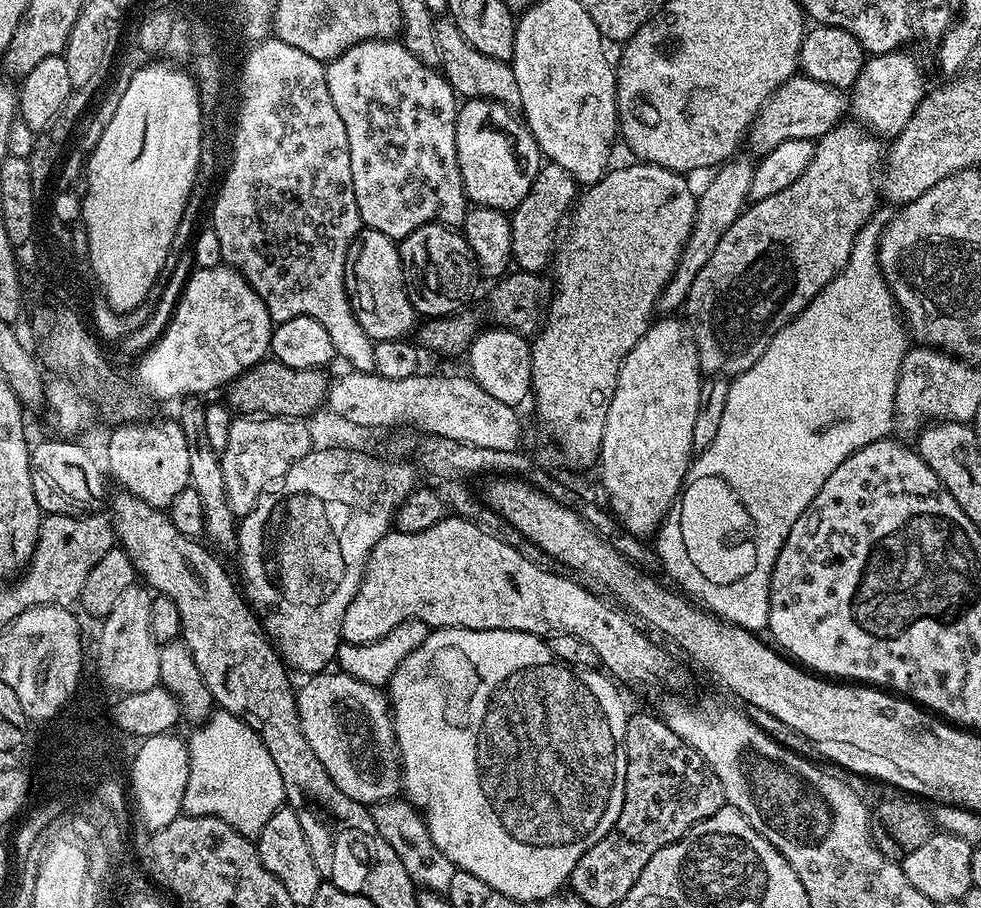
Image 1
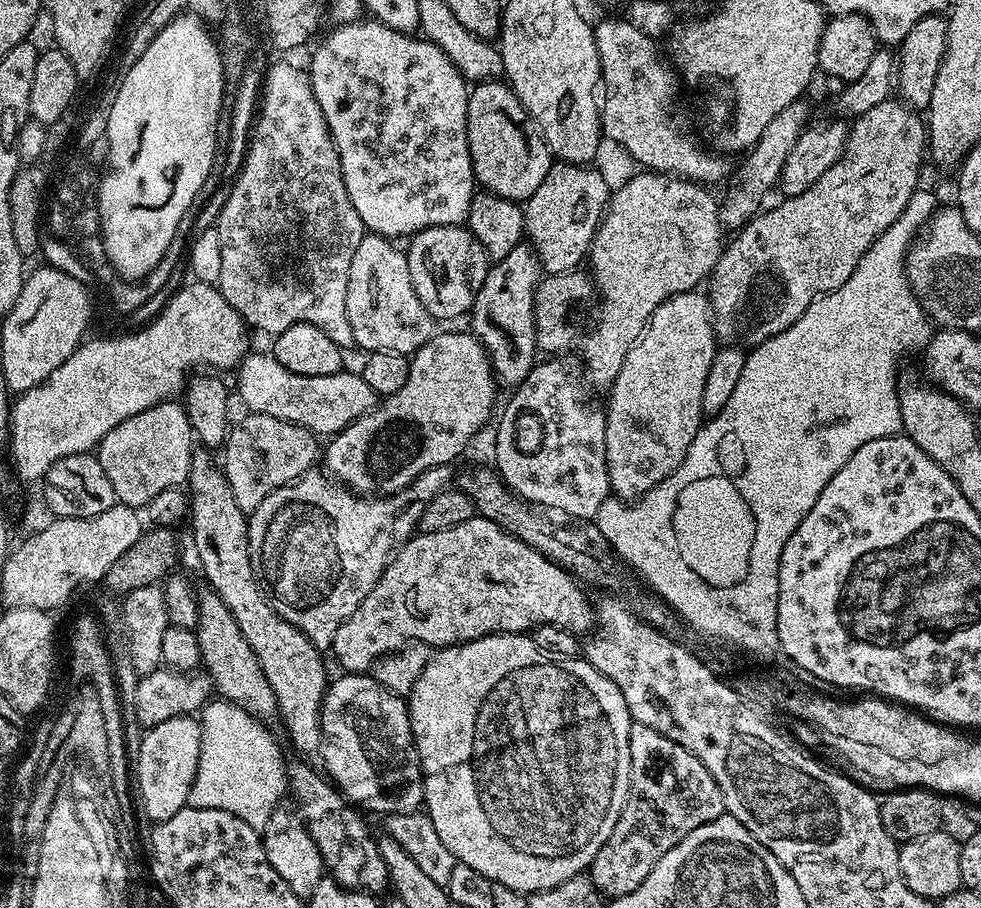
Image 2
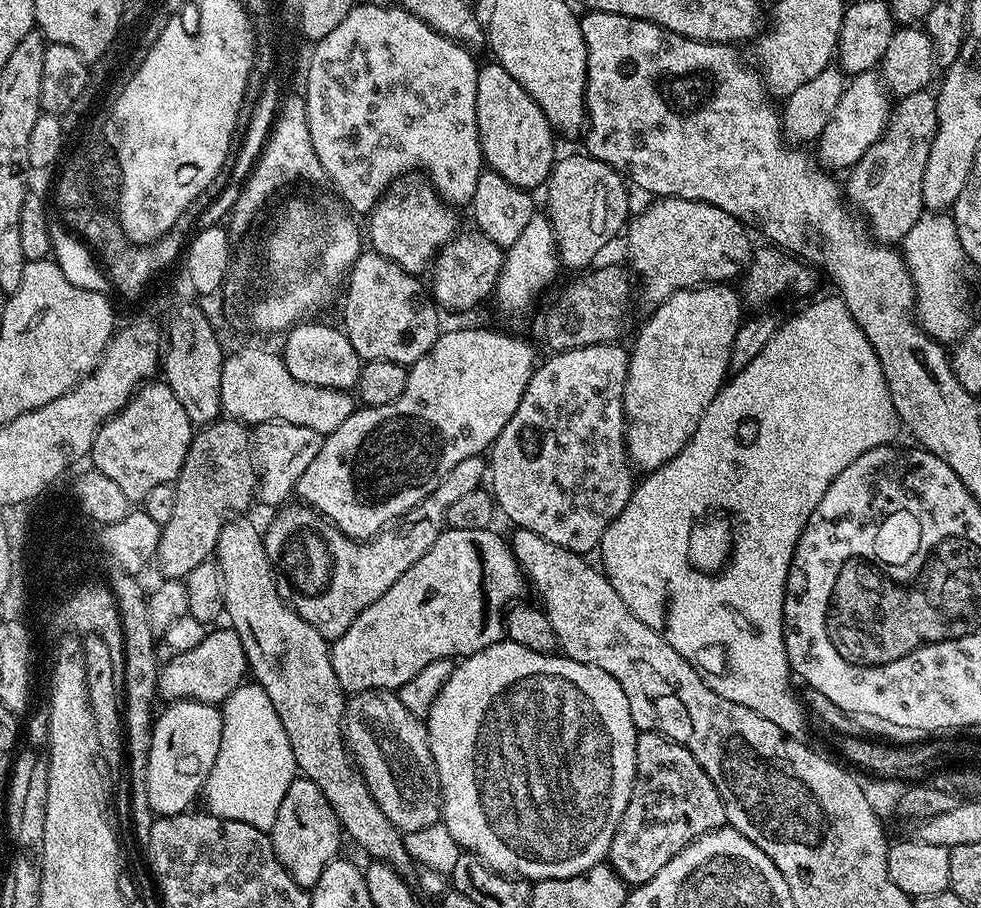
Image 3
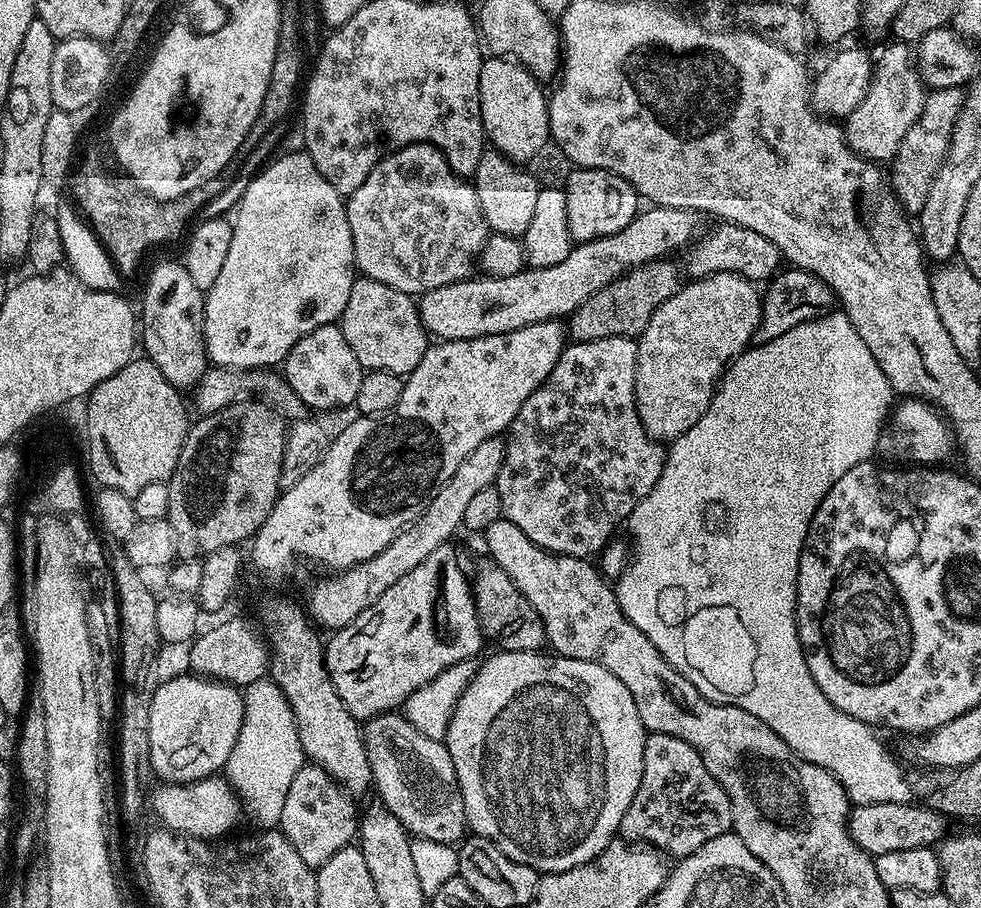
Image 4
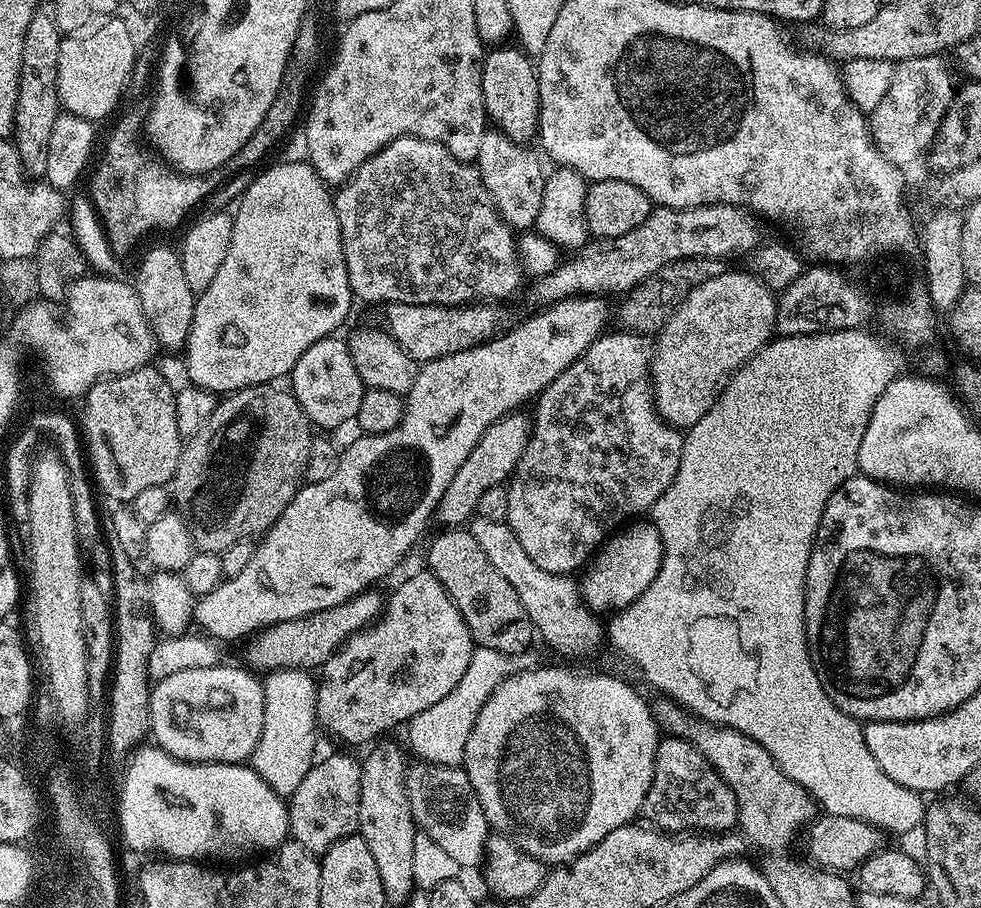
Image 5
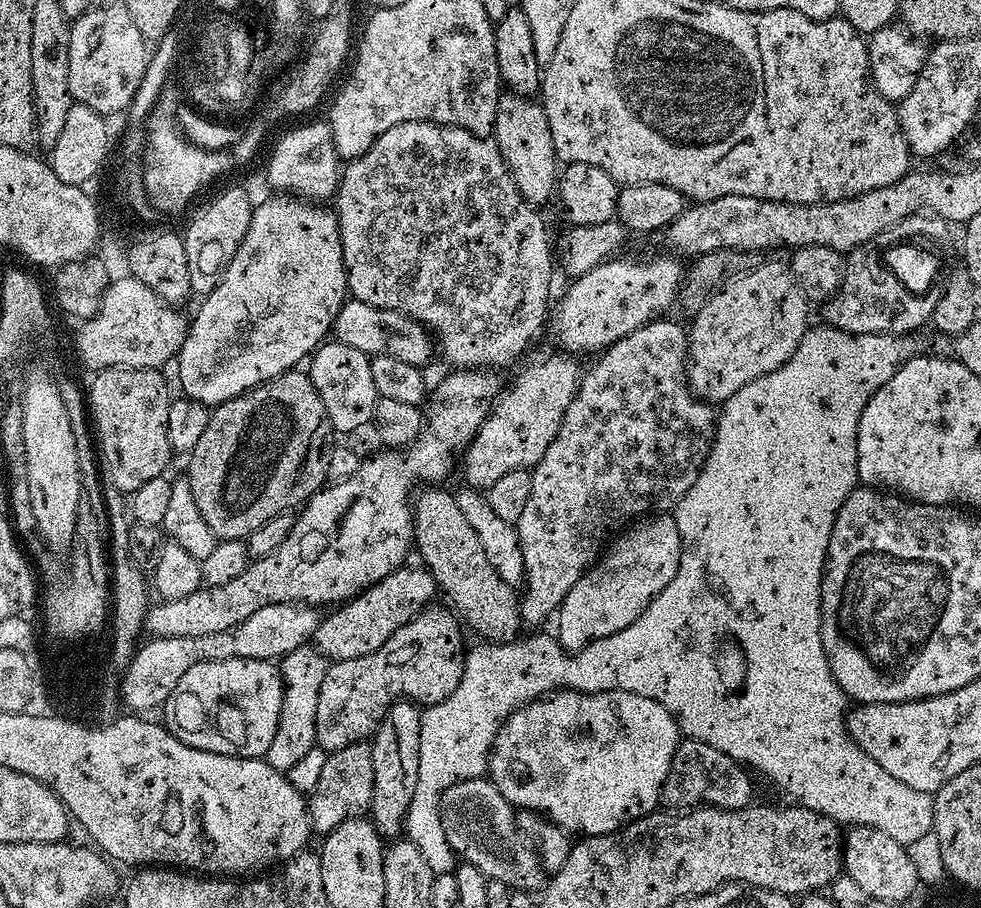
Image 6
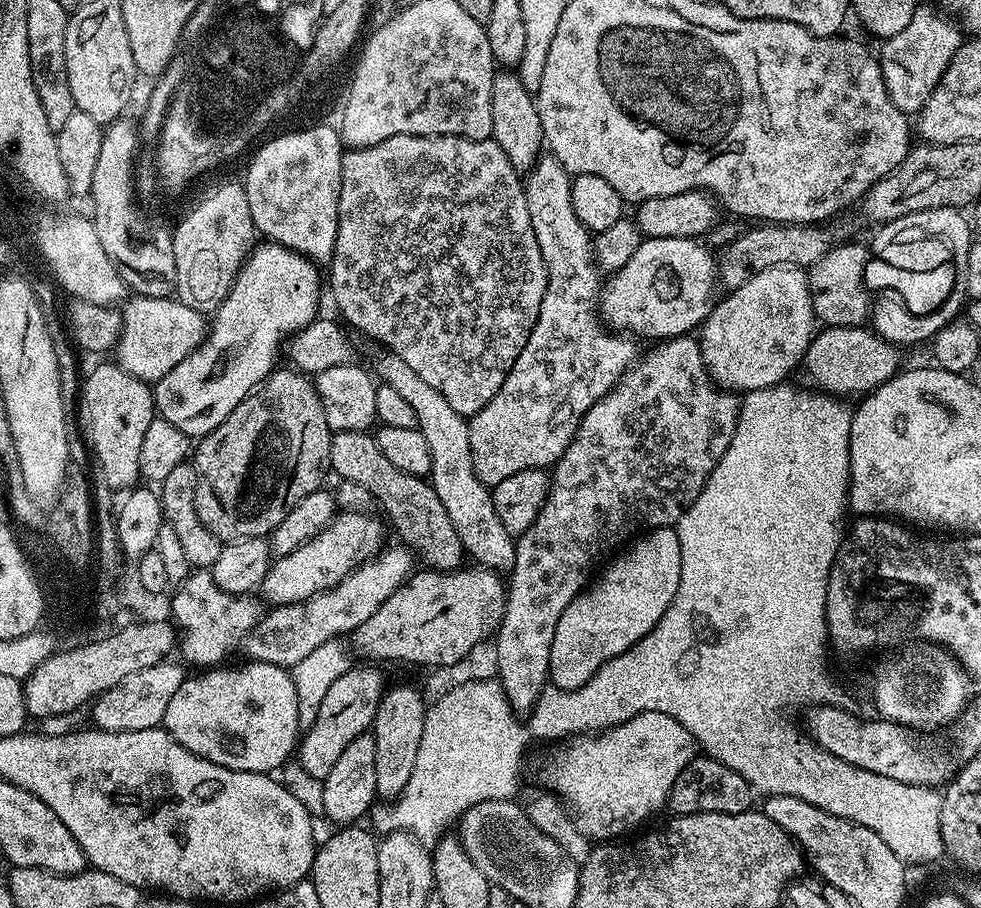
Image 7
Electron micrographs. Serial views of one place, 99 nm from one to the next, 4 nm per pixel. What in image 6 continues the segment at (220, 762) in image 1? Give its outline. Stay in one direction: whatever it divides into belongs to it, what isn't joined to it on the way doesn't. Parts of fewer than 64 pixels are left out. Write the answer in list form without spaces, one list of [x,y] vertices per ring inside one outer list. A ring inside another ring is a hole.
[[[305,646],[286,654],[278,664],[280,678],[284,681],[284,697],[278,718],[278,730],[274,730],[274,742],[266,757],[268,765],[288,774],[295,764],[300,764],[308,756],[316,743],[316,715],[318,714],[318,690],[322,690],[322,678],[326,678],[329,661],[316,651]]]

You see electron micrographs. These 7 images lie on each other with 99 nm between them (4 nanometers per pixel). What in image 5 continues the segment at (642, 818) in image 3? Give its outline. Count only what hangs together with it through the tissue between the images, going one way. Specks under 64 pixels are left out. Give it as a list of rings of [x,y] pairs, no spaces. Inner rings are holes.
[[[665,735],[654,758],[654,774],[642,816],[649,825],[677,834],[723,834],[738,824],[738,802],[734,790],[710,766],[708,759],[688,740]]]

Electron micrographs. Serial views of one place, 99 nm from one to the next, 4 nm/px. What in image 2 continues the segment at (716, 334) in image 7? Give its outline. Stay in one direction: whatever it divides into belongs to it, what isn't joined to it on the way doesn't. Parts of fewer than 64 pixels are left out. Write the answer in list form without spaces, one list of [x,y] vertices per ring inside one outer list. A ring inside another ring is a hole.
[[[703,291],[680,292],[654,310],[640,341],[626,354],[622,370],[614,378],[606,403],[606,462],[612,492],[625,502],[635,502],[662,482],[686,458],[694,434],[698,434],[704,411],[702,390],[718,341],[712,329],[712,307]]]

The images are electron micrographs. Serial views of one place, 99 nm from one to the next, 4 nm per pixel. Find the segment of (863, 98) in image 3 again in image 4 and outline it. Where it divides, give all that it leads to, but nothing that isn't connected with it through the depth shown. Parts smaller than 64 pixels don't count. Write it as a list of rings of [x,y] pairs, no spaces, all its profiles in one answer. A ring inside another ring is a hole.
[[[904,42],[891,43],[885,46],[884,53],[880,57],[878,55],[875,57],[872,69],[872,84],[866,90],[866,98],[847,116],[846,123],[843,125],[844,137],[848,140],[848,147],[853,148],[858,155],[877,162],[888,162],[895,156],[898,146],[902,146],[906,134],[922,114],[926,95],[926,85],[921,80],[920,73],[916,71],[914,56],[909,45]]]

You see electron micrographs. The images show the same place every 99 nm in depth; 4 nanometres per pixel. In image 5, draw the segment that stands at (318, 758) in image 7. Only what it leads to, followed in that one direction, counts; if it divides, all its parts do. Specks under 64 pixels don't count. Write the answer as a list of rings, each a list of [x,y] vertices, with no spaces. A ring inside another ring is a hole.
[[[427,570],[416,572],[393,590],[392,597],[387,597],[384,611],[368,627],[355,632],[319,669],[316,689],[319,727],[348,744],[371,745],[391,733],[388,732],[391,728],[400,723],[401,727],[422,714],[422,710],[434,706],[434,702],[440,702],[466,674],[473,651],[470,630],[438,578]]]

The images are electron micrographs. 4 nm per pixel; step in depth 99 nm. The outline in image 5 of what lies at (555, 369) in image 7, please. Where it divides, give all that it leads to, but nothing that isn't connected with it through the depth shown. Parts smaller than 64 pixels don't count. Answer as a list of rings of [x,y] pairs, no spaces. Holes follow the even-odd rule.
[[[517,410],[502,417],[494,422],[494,426],[490,426],[490,430],[486,430],[486,434],[482,434],[482,438],[478,438],[478,446],[470,450],[470,458],[458,466],[458,474],[454,474],[450,486],[446,486],[446,494],[442,494],[434,513],[435,523],[440,523],[440,526],[467,525],[476,516],[476,507],[482,494],[491,488],[501,487],[511,477],[522,458],[522,450],[526,450],[530,435],[529,417],[522,413]]]

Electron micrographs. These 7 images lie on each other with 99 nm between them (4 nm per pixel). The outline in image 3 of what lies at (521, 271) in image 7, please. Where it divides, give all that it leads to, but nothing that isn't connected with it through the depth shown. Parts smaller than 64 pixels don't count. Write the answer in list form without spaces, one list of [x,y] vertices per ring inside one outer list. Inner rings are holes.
[[[410,174],[388,185],[387,192],[376,201],[367,213],[366,240],[371,251],[390,258],[402,270],[424,274],[440,252],[443,244],[457,235],[457,209],[442,199],[436,189],[420,174]]]

